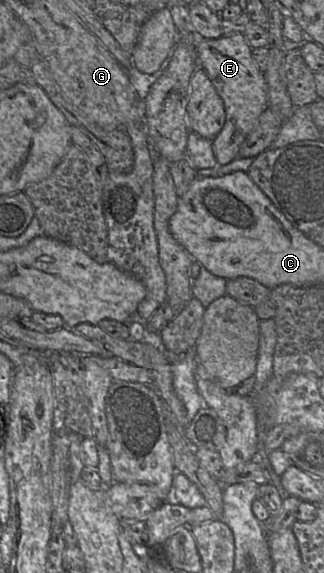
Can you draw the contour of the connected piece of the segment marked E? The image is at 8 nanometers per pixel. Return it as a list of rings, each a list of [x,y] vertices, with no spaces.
[[[241,33],[217,39],[198,39],[197,54],[199,67],[206,72],[224,103],[225,124],[212,140],[212,148],[218,165],[227,165],[238,158],[240,146],[268,107],[265,74],[252,58],[252,48]]]

